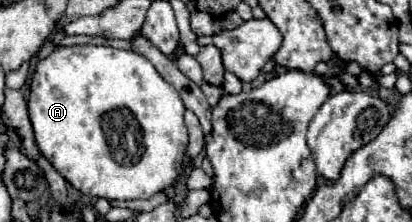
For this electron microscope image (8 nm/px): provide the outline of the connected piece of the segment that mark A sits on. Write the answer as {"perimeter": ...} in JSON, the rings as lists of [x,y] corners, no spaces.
{"perimeter":[[[69,46],[69,48],[55,48],[45,60],[41,60],[35,68],[33,80],[31,80],[31,92],[29,92],[29,118],[33,124],[33,134],[35,134],[35,142],[41,150],[41,154],[53,164],[53,168],[69,182],[73,184],[77,190],[81,190],[83,194],[89,196],[97,196],[97,198],[107,198],[107,200],[135,200],[135,198],[151,198],[153,194],[173,186],[173,182],[179,176],[181,164],[183,164],[183,156],[187,150],[187,128],[183,122],[183,114],[185,114],[185,106],[183,100],[179,98],[177,90],[165,82],[159,72],[155,70],[155,66],[141,54],[133,52],[133,50],[117,50],[111,46]]]}

